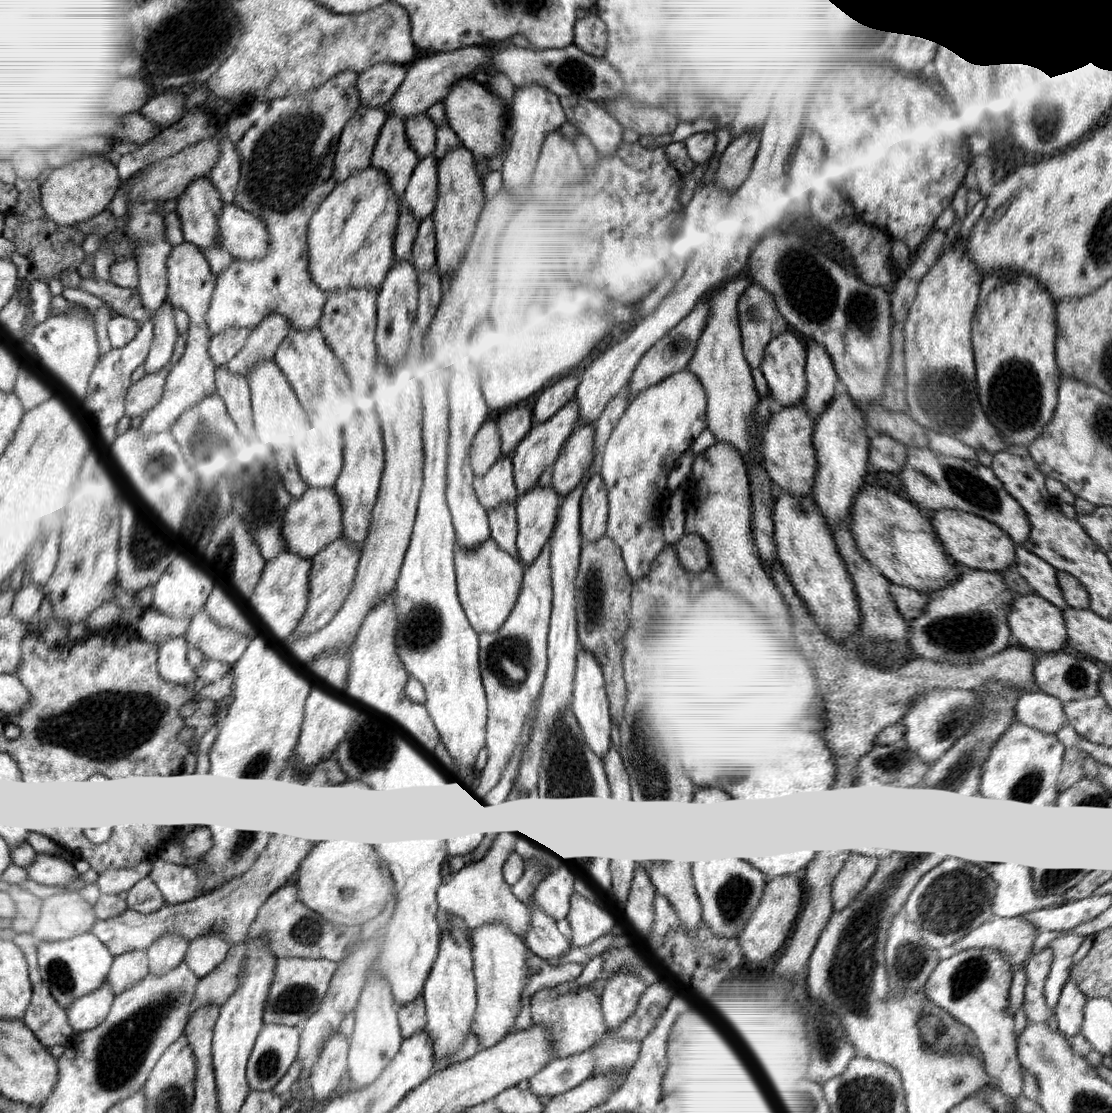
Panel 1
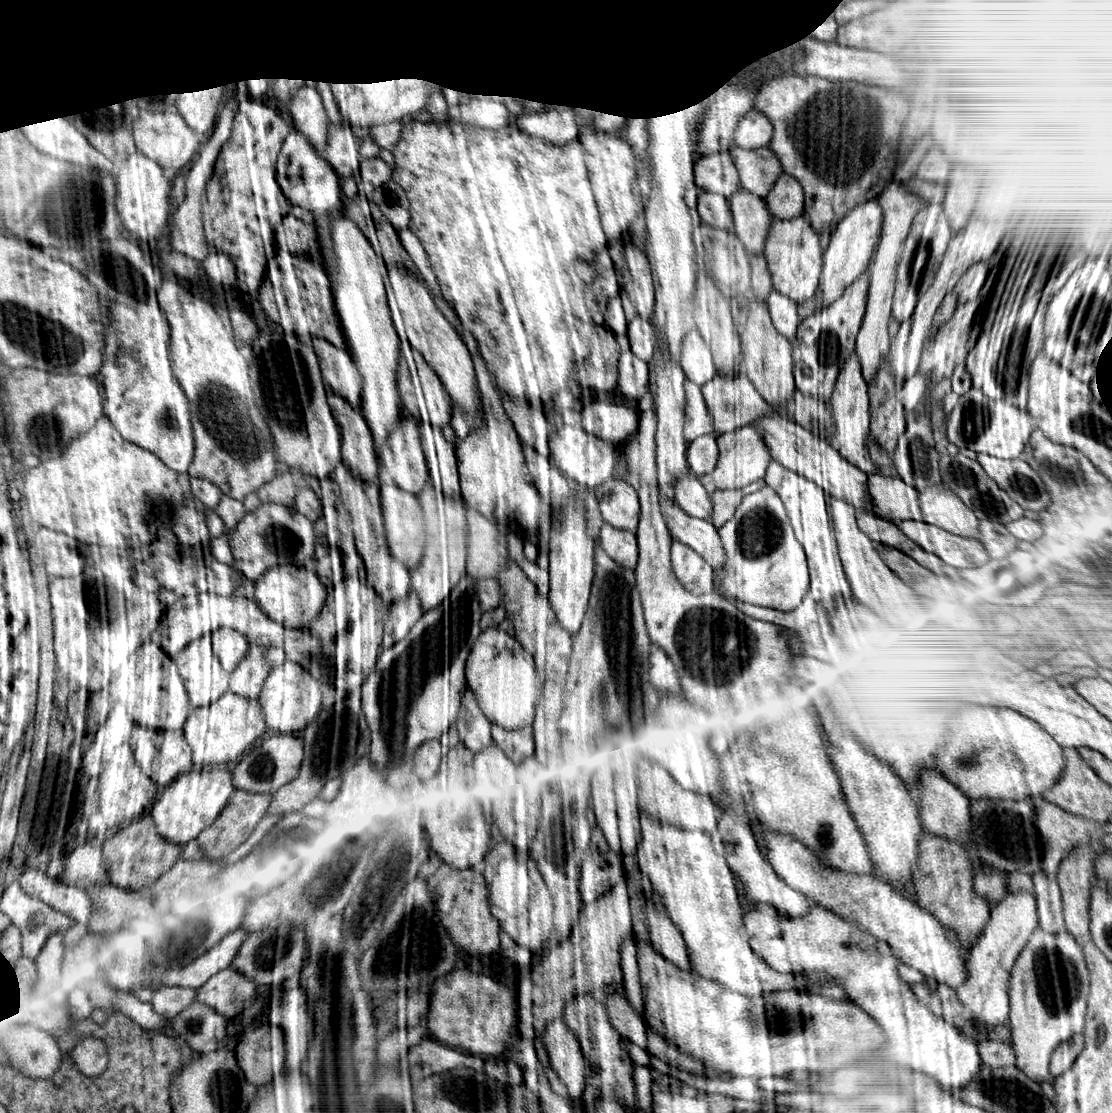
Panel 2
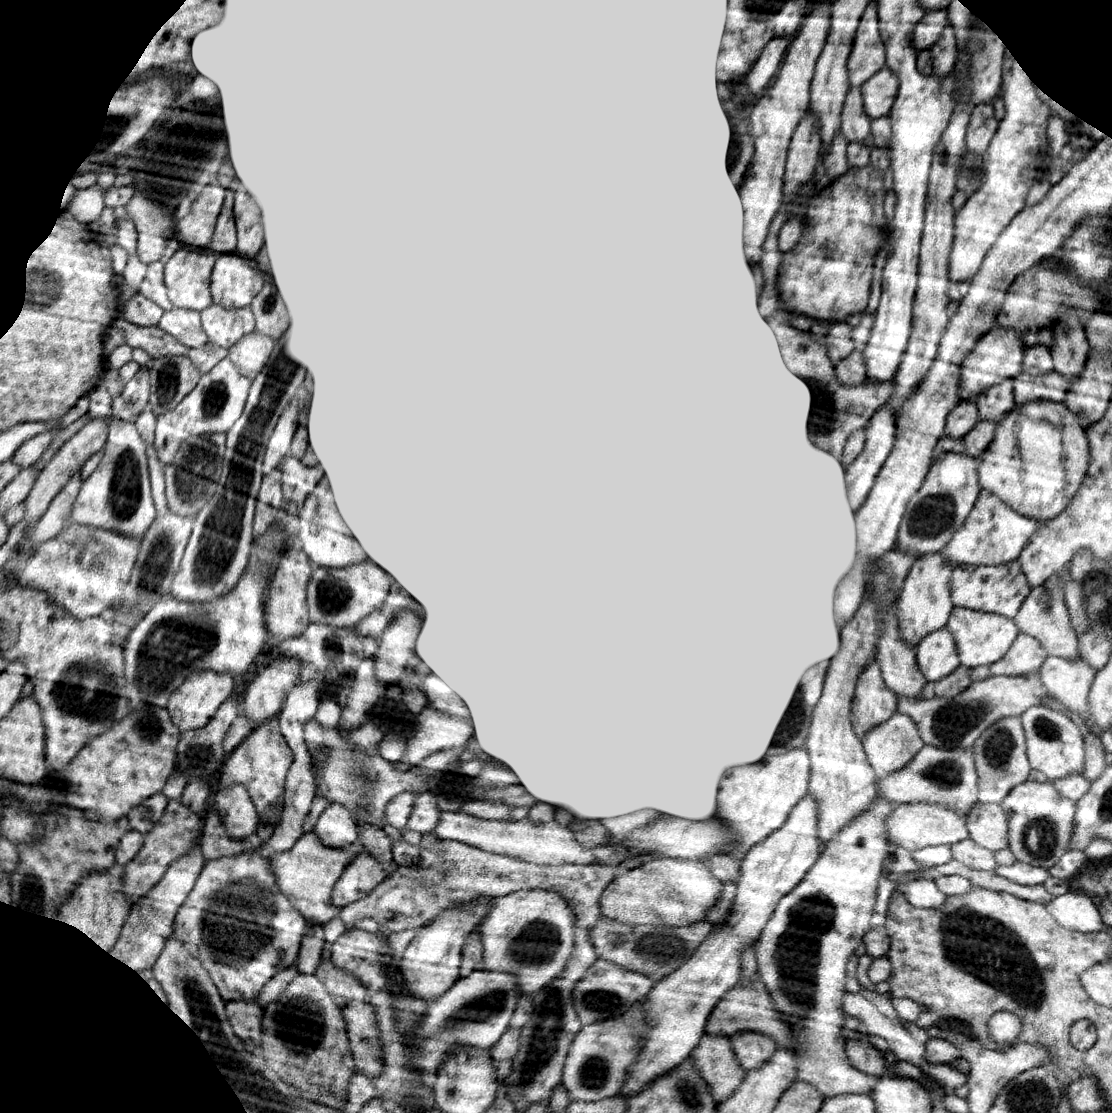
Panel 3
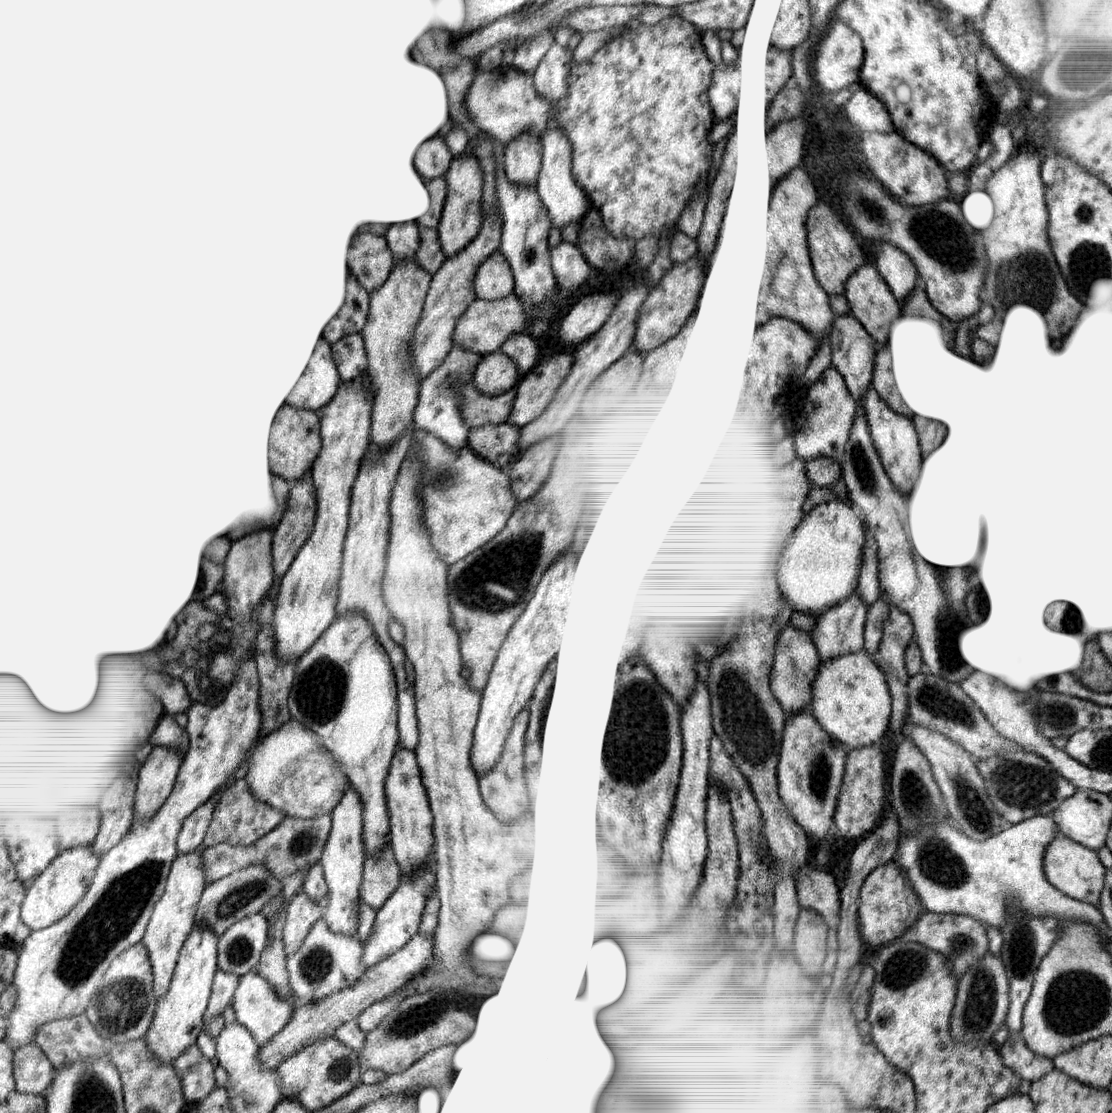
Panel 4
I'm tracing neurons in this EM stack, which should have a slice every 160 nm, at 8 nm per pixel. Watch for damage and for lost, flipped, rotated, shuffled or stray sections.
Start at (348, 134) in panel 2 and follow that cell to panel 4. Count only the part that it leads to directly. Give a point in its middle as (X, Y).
(731, 83)

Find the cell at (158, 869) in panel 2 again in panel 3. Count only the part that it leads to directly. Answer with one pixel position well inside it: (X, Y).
(186, 275)

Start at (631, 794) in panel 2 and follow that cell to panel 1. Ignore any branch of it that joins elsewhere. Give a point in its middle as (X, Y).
(590, 706)

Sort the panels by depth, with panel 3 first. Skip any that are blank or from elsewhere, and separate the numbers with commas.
3, 1, 4, 2

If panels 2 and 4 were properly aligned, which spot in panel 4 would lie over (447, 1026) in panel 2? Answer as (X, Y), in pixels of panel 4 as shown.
(916, 907)

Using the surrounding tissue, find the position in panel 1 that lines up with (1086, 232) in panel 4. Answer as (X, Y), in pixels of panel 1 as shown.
(1017, 338)

